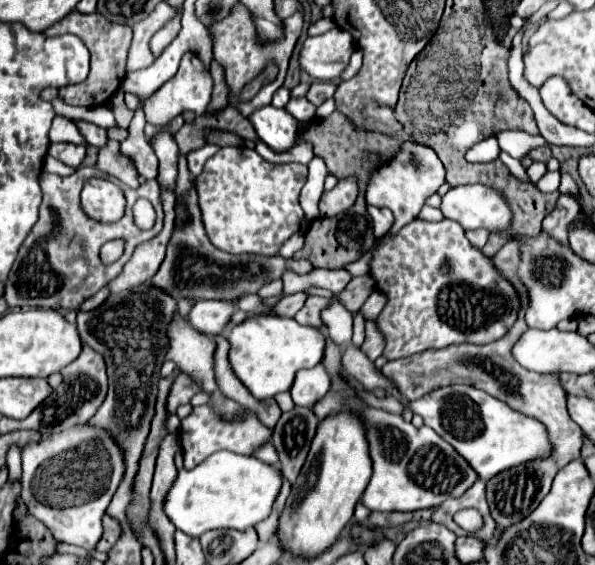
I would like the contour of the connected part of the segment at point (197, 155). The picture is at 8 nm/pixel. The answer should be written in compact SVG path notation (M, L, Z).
M206 144L206 146L198 148L198 150L188 152L186 158L188 158L188 170L190 170L190 174L192 174L192 176L198 176L198 174L202 172L204 162L206 162L208 158L212 158L216 152L218 152L218 146L216 146L216 144Z

